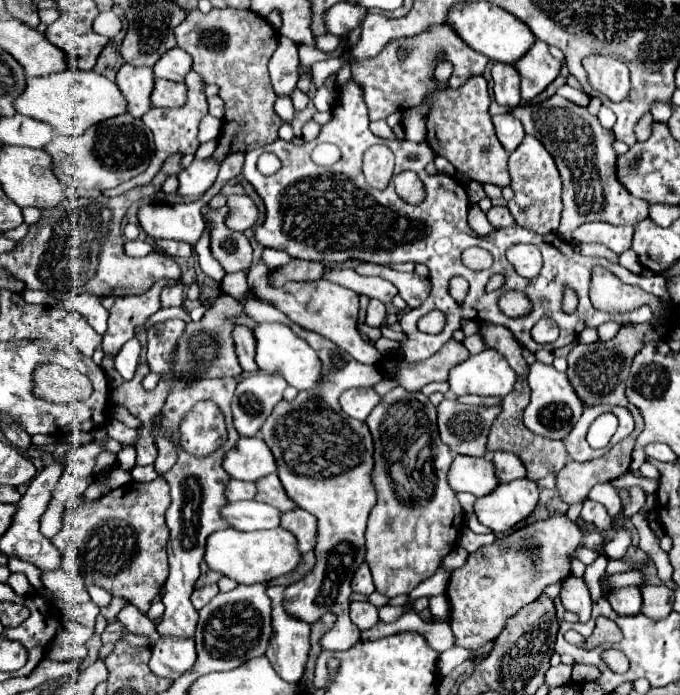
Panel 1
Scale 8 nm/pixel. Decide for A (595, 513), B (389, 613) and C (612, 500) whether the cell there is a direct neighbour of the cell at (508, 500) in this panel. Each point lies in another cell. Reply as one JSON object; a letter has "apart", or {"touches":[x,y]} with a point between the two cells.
{"A":"apart","B":"apart","C":"apart"}

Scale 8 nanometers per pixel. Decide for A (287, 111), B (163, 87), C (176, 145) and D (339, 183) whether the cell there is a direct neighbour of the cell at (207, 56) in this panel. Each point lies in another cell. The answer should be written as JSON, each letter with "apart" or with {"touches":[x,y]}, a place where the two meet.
{"A":{"touches":[276,111]},"B":"apart","C":{"touches":[198,75]},"D":{"touches":[261,146]}}

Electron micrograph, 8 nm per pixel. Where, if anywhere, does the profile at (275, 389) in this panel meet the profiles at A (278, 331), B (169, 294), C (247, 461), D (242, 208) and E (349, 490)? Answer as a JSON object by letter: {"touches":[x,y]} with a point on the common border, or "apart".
{"A":{"touches":[277,374]},"B":"apart","C":{"touches":[249,436]},"D":"apart","E":{"touches":[268,416]}}

